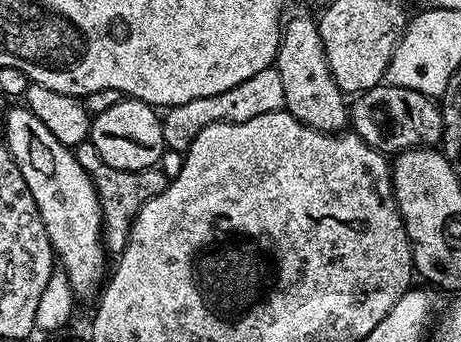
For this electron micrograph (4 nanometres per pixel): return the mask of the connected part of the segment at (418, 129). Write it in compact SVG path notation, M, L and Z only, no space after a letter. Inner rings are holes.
M389 81L361 92L349 104L353 134L359 135L369 147L383 153L409 151L412 147L429 147L442 142L442 113L435 100L416 89L393 87Z

